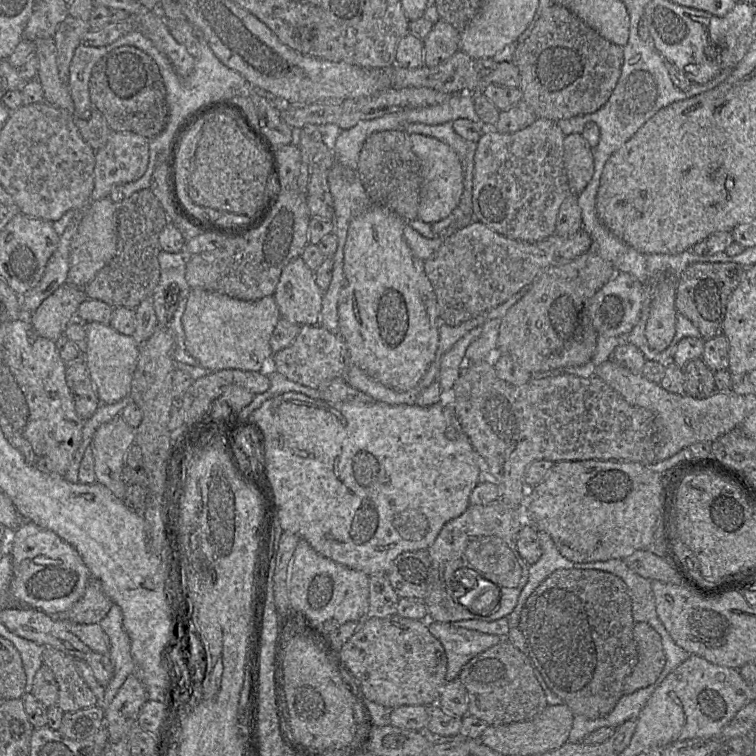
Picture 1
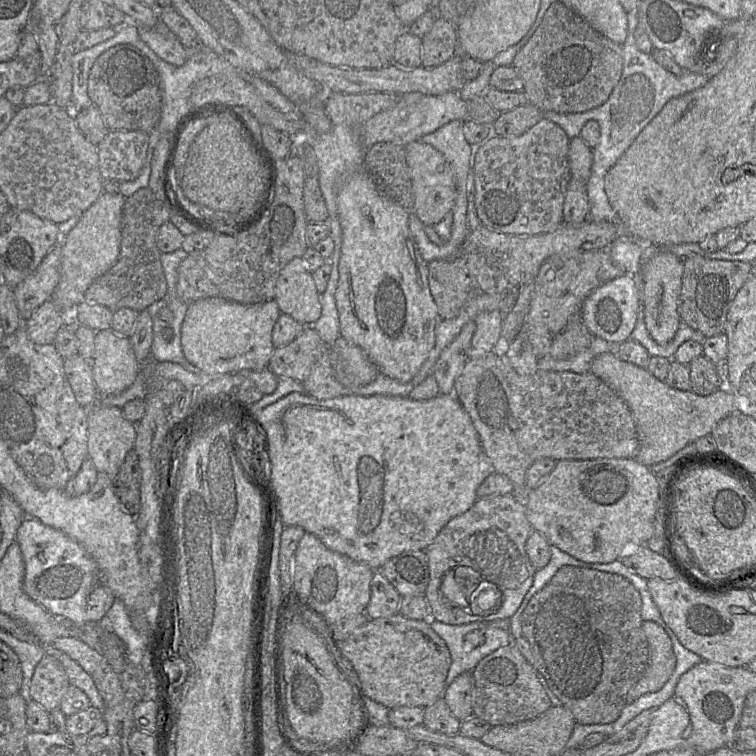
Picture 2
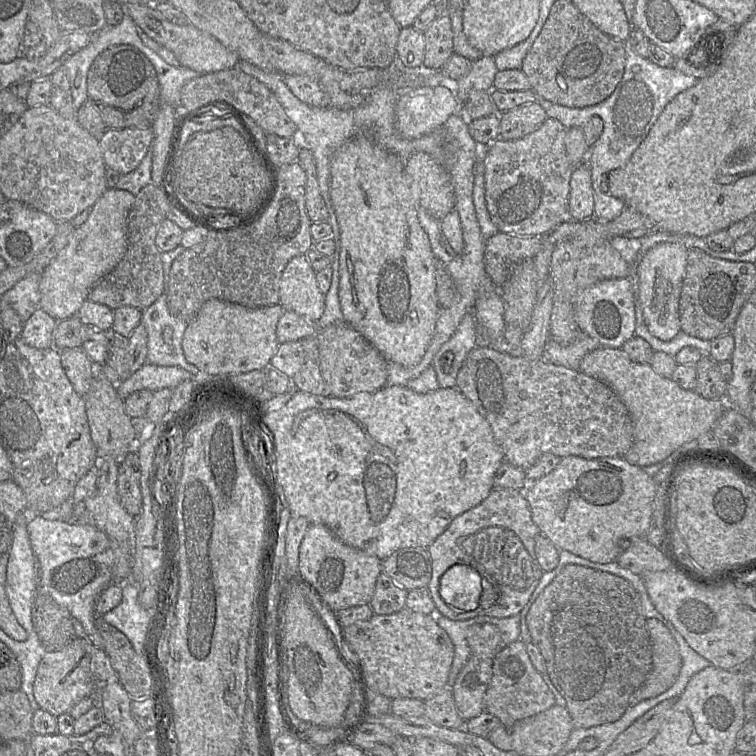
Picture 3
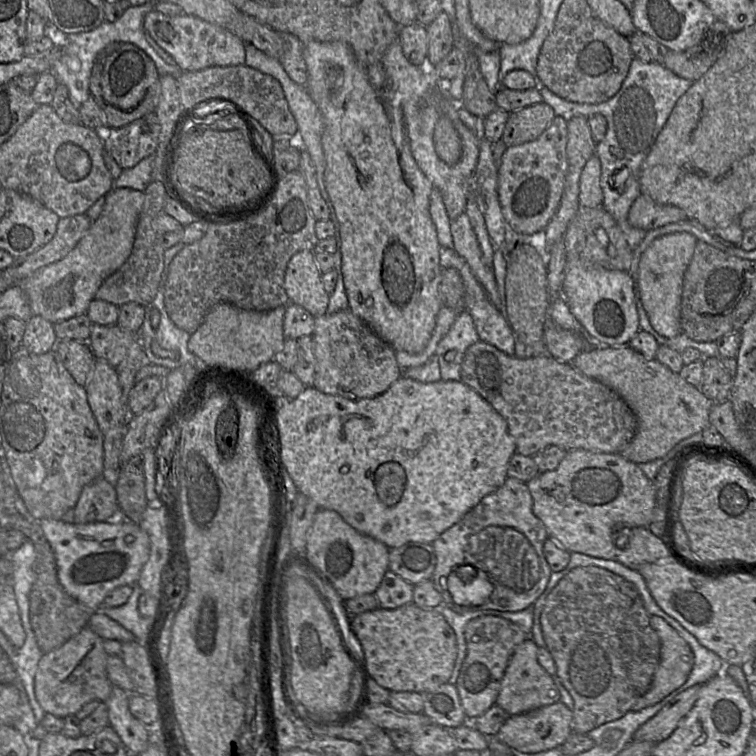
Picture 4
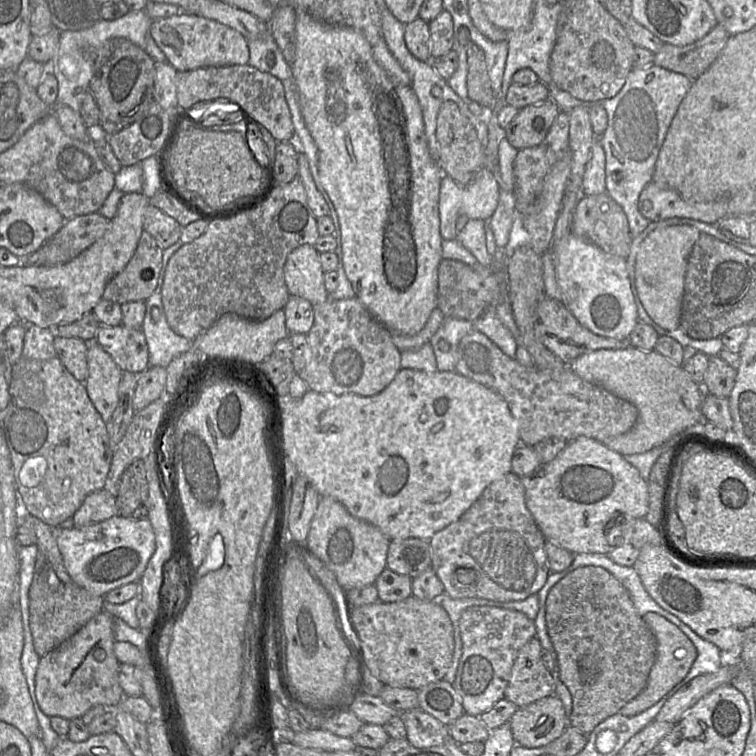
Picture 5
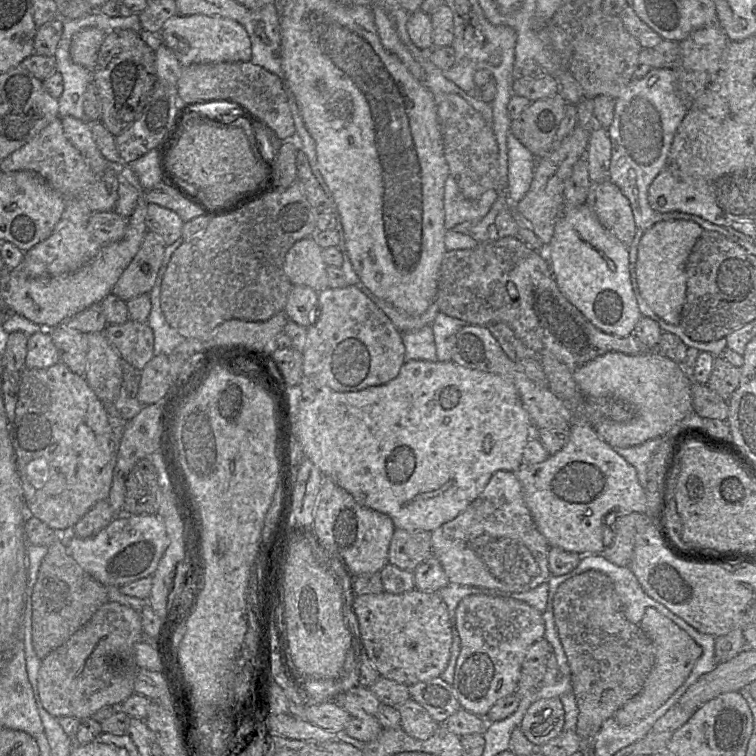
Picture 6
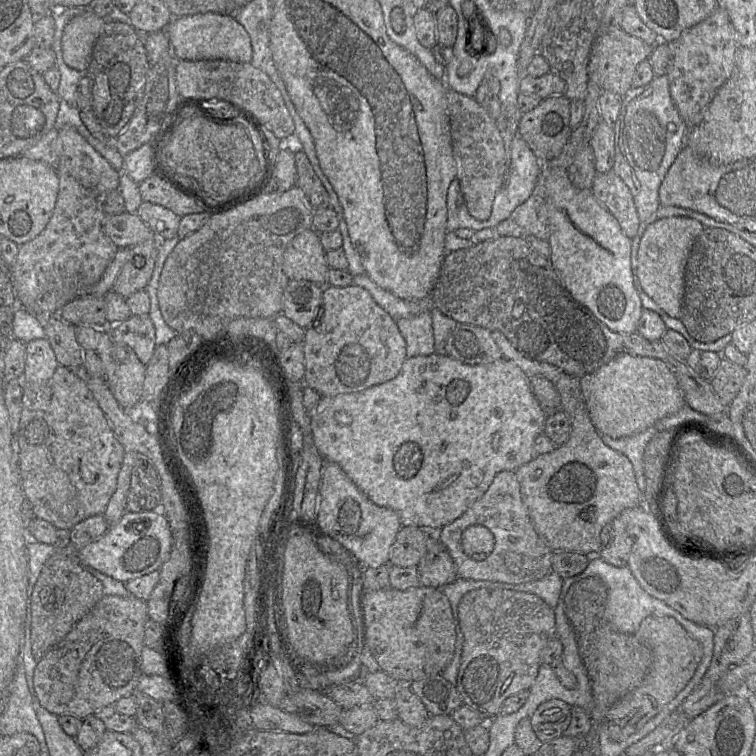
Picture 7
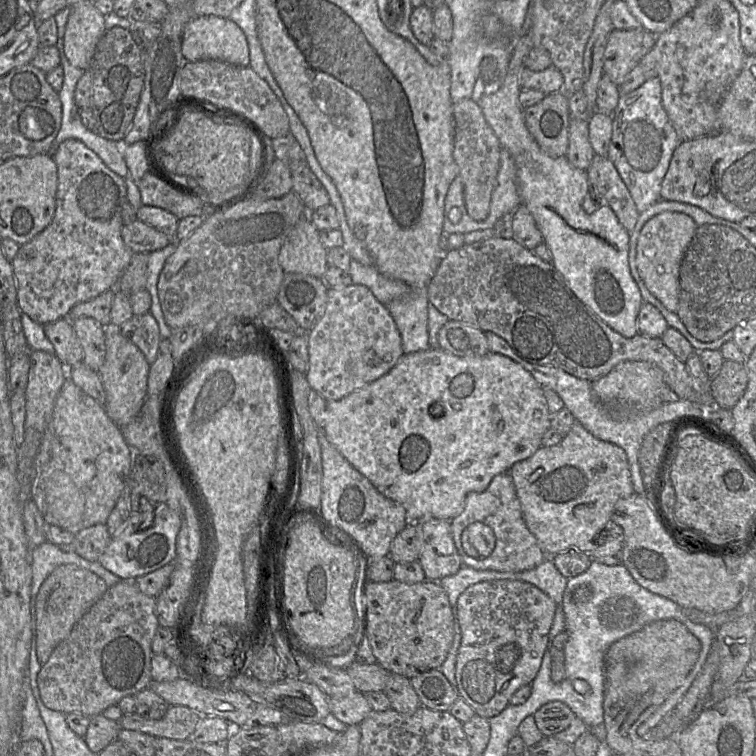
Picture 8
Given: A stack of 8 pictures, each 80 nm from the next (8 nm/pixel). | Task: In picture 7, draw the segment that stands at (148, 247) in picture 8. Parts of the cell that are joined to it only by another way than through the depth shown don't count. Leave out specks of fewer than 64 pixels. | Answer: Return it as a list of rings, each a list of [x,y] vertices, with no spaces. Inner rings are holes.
[[[136,213],[105,214],[103,231],[118,247],[133,247],[148,239],[155,239],[154,232]]]

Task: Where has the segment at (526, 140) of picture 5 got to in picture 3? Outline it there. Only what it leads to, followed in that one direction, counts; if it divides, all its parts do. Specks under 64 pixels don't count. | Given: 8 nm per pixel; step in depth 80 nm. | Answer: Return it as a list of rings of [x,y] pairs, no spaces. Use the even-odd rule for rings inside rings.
[[[538,102],[523,104],[514,109],[499,113],[500,138],[516,140],[536,131],[548,118]]]

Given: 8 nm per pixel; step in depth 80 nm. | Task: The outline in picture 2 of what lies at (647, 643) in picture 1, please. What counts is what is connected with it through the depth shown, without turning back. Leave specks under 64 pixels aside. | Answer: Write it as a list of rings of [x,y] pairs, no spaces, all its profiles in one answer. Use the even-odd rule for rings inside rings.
[[[645,620],[642,628],[649,644],[649,664],[641,678],[627,694],[627,703],[660,690],[669,680],[676,665],[670,637],[656,622]]]

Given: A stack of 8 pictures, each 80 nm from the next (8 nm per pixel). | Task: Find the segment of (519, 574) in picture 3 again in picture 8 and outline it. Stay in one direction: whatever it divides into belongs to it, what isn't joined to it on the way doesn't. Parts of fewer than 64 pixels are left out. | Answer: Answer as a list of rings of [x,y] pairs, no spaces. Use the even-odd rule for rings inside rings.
[[[509,472],[496,475],[483,492],[470,492],[466,497],[463,512],[450,520],[450,529],[454,544],[461,557],[462,564],[477,570],[519,572],[539,566],[548,556],[540,548],[535,536],[528,529],[513,479]],[[481,522],[494,532],[496,543],[492,554],[485,558],[473,558],[462,547],[462,533],[472,523]]]

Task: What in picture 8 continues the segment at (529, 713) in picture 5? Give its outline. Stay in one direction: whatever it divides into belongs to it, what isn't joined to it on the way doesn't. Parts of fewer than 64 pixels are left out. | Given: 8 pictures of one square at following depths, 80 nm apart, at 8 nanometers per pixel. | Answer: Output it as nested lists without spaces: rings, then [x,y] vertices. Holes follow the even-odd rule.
[[[561,701],[546,703],[533,716],[544,737],[553,737],[564,731],[576,717],[571,708]]]

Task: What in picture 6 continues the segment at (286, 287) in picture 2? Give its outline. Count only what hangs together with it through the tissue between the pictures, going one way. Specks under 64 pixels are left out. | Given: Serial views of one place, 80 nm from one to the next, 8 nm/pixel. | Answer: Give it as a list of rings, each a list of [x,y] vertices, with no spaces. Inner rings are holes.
[[[314,236],[296,241],[284,257],[283,270],[292,285],[306,285],[318,293],[328,288],[327,265]]]

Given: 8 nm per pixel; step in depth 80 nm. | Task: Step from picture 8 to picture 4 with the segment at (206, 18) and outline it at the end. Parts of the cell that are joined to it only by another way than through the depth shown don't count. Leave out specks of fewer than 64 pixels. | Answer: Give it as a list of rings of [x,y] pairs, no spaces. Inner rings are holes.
[[[154,9],[145,15],[143,26],[183,71],[198,71],[211,66],[245,65],[246,43],[229,30],[199,17],[188,14],[168,16]]]

